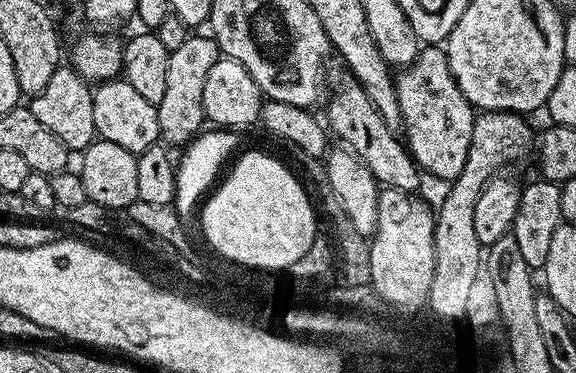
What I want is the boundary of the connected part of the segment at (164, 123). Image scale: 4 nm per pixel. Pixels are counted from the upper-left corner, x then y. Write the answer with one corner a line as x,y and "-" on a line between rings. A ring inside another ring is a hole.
191,34
181,43
179,50
169,53
167,87
163,93
163,102
157,104
161,140
166,145
185,146
202,131
206,123
203,110
203,86
207,83
207,74
211,71
211,66
215,66
218,59
217,41
209,34
205,36

